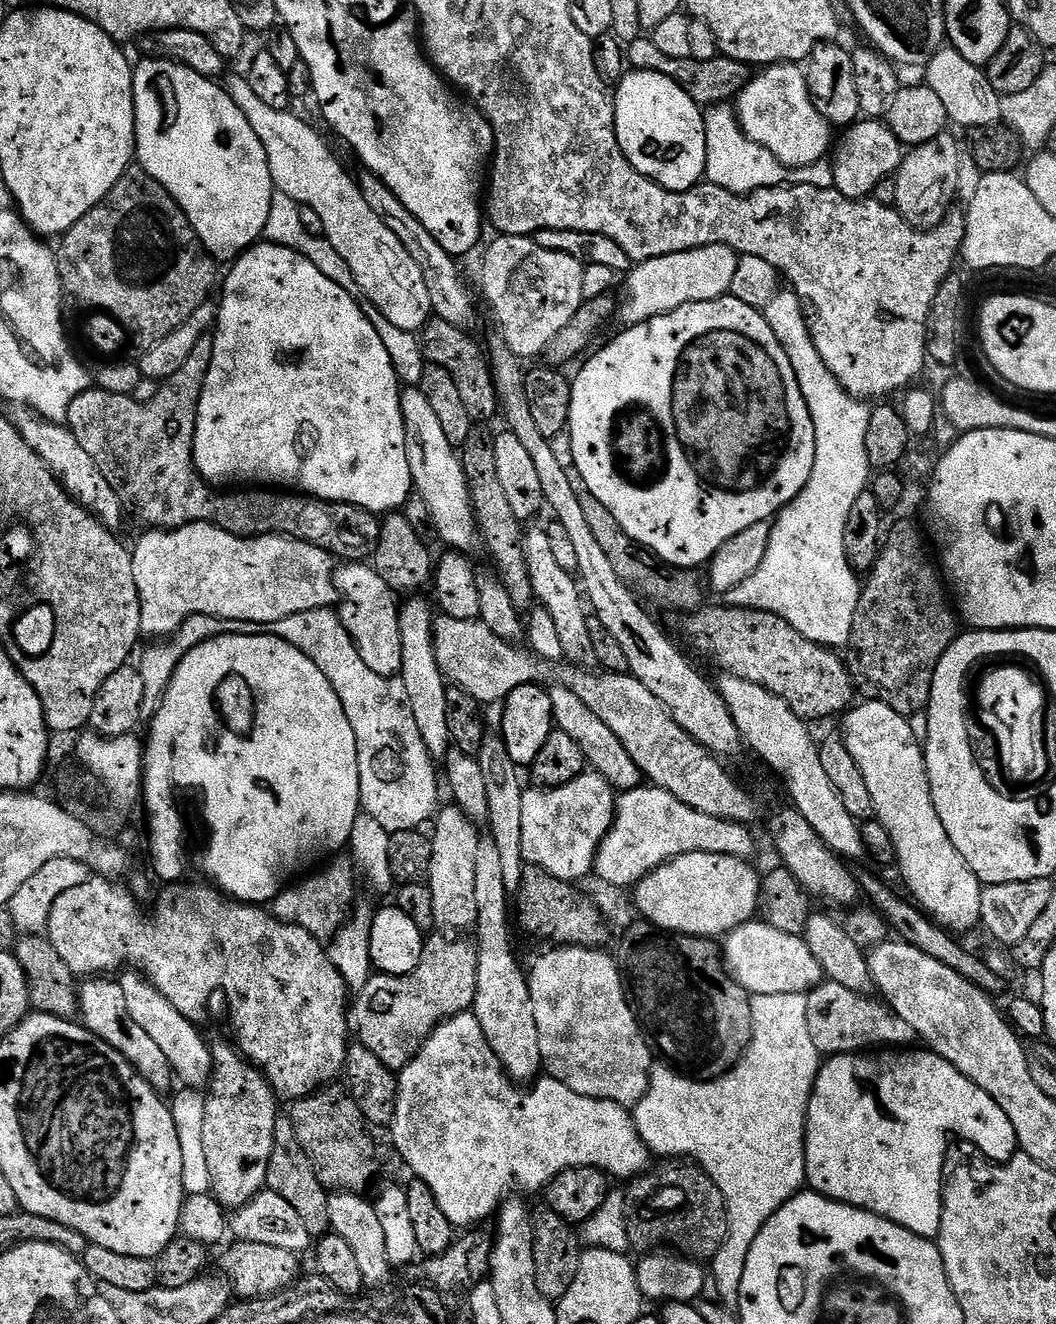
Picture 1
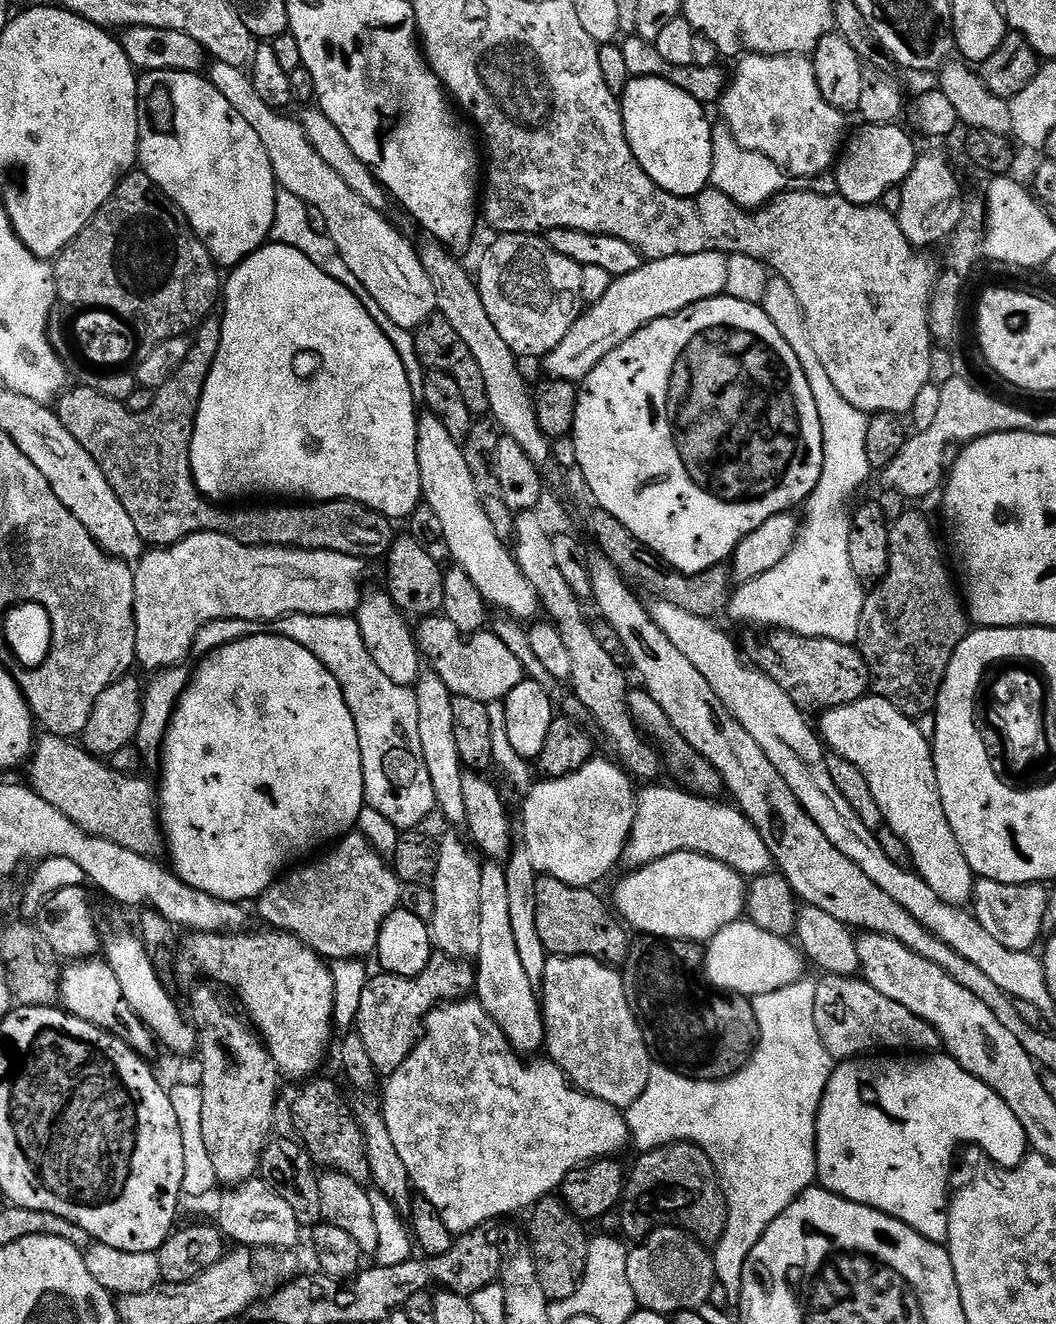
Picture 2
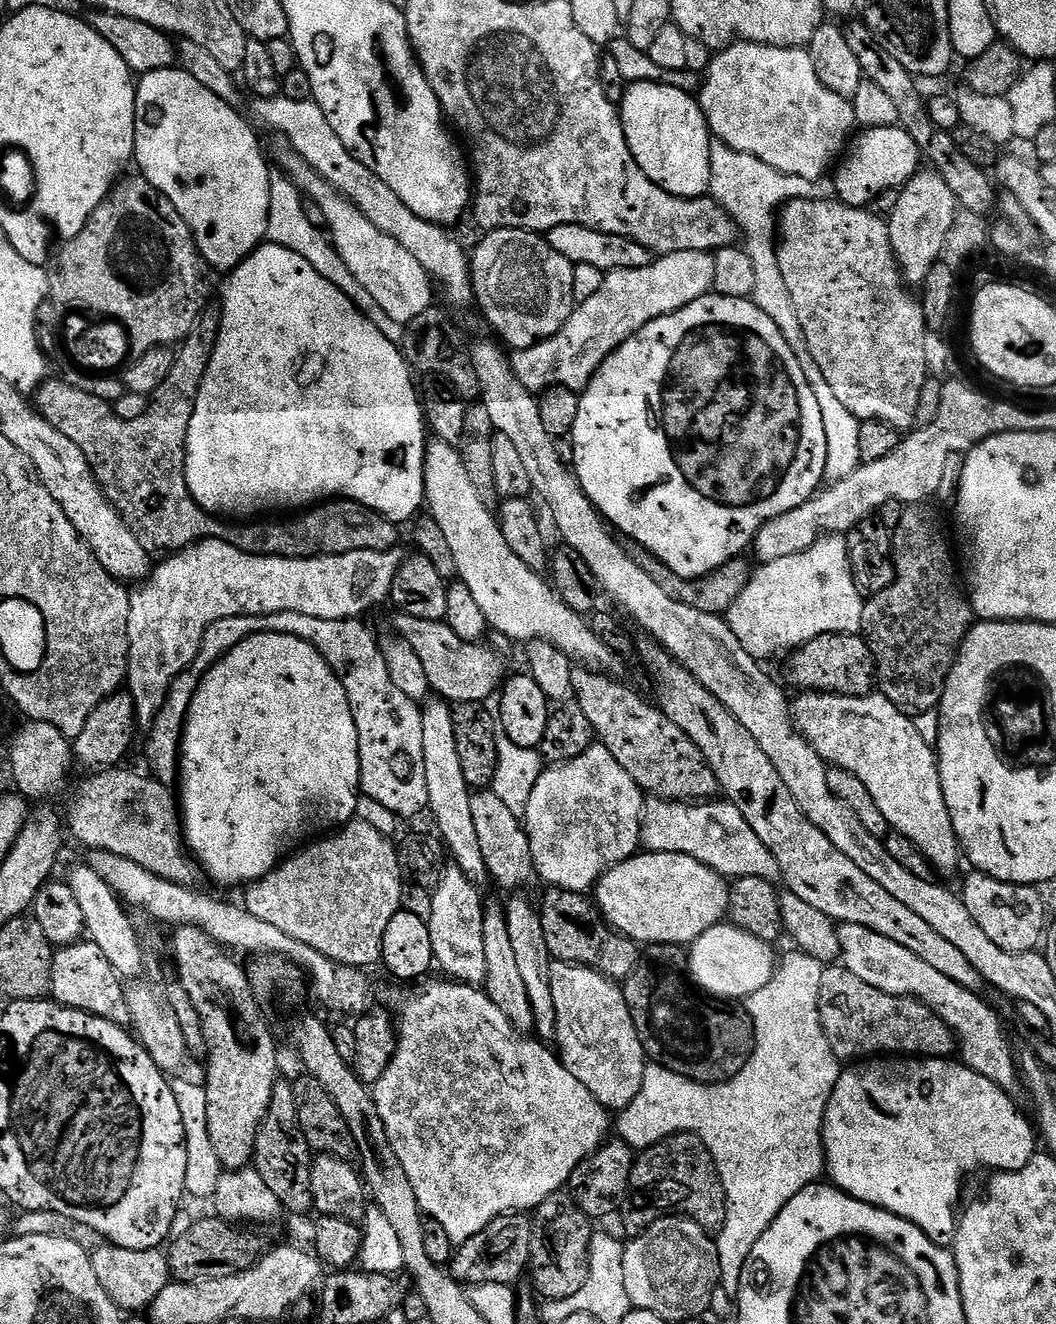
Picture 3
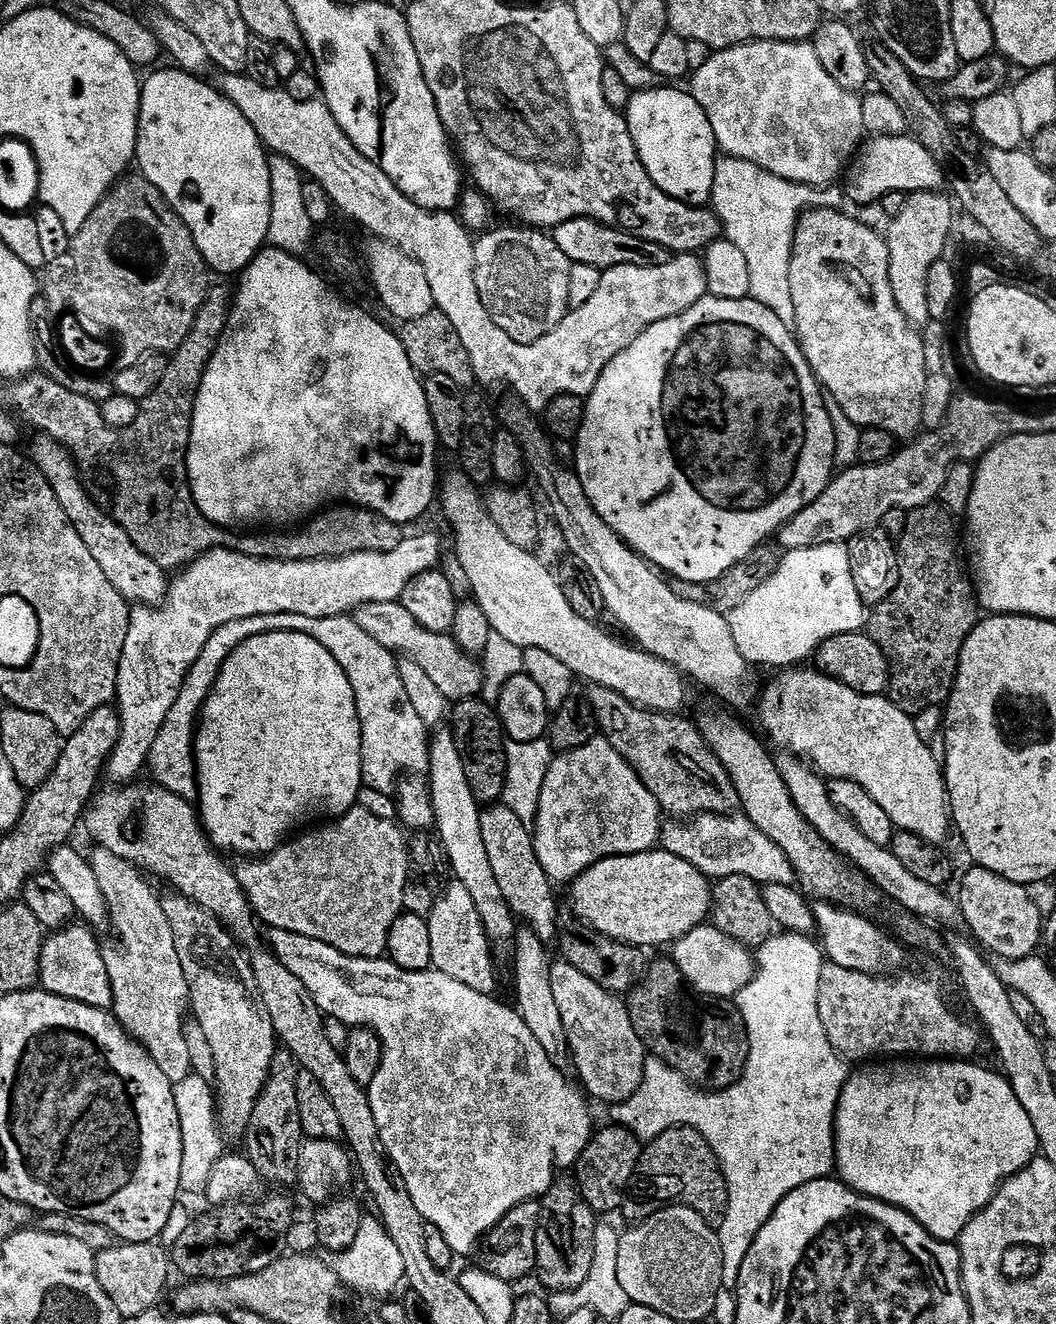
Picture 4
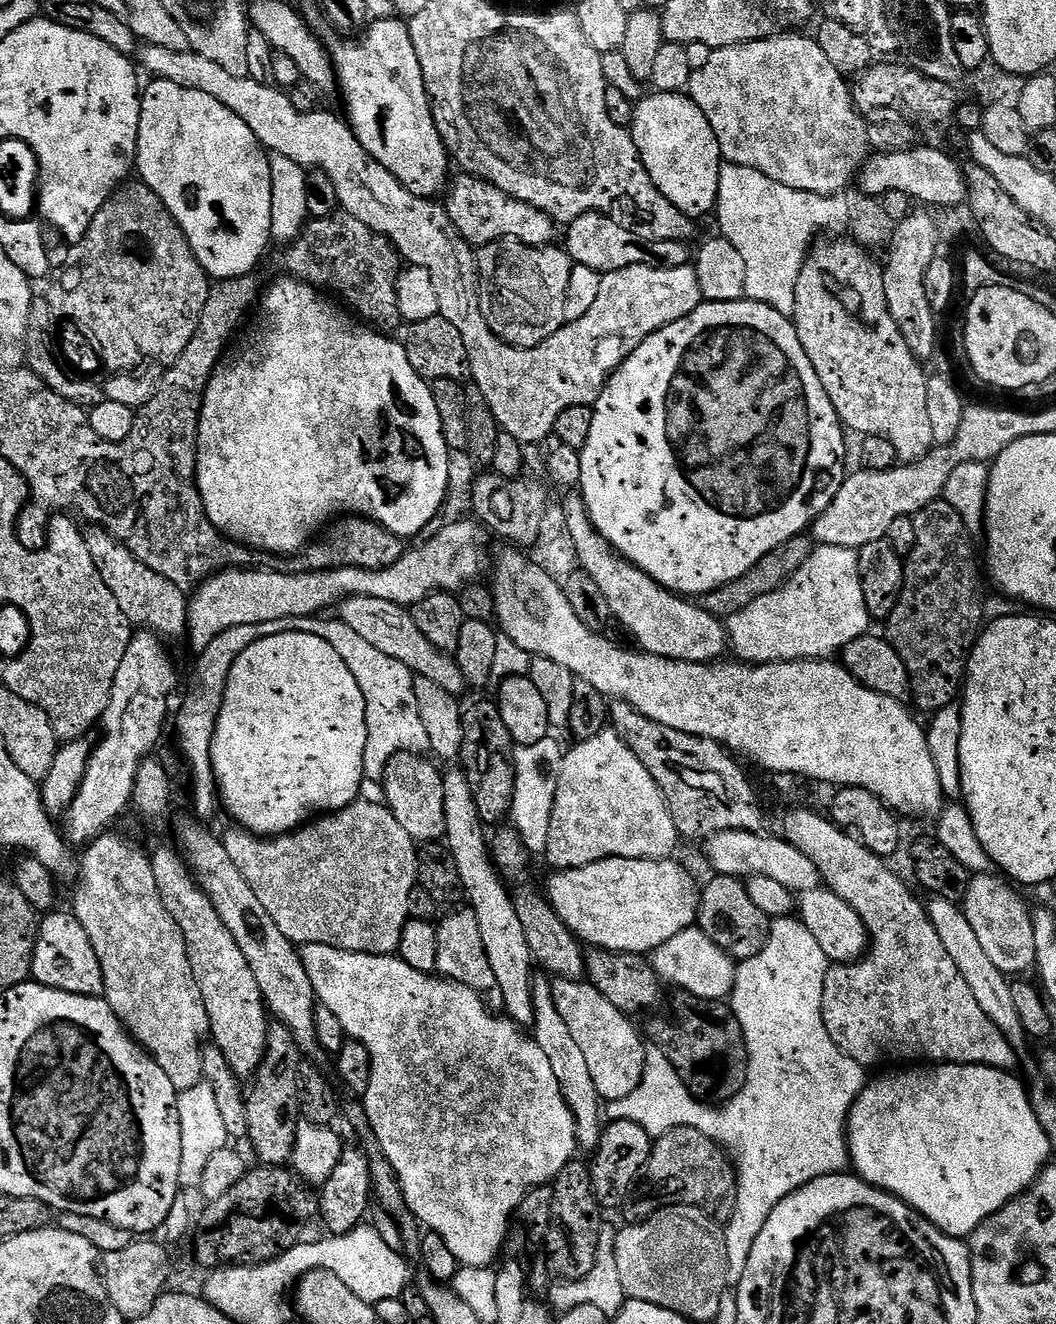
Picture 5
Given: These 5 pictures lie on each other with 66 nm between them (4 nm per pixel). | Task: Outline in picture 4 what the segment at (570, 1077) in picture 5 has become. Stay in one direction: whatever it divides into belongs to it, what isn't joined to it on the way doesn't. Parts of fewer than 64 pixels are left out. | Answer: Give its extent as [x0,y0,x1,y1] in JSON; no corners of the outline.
[514,926,573,1070]

